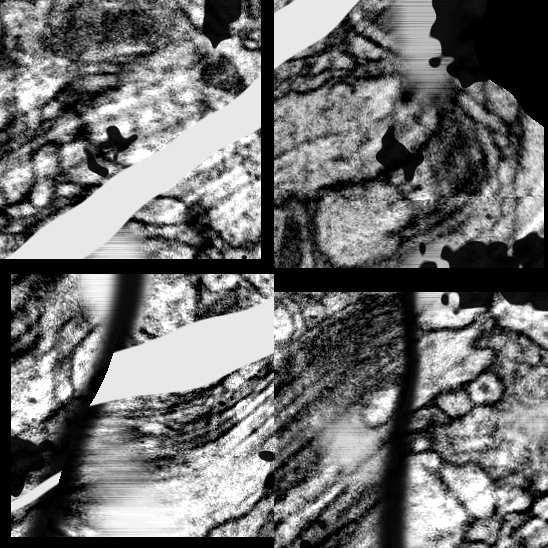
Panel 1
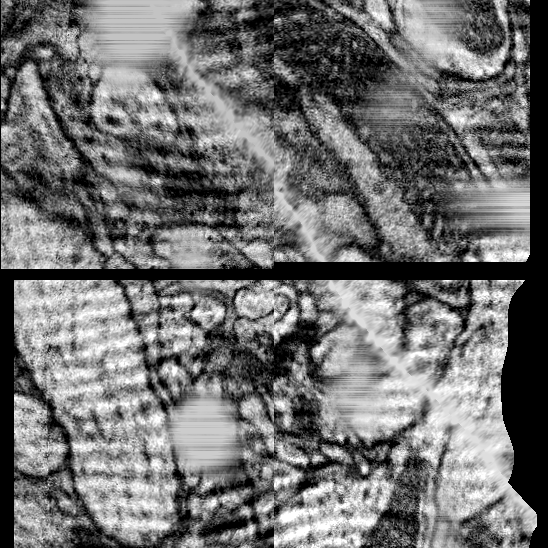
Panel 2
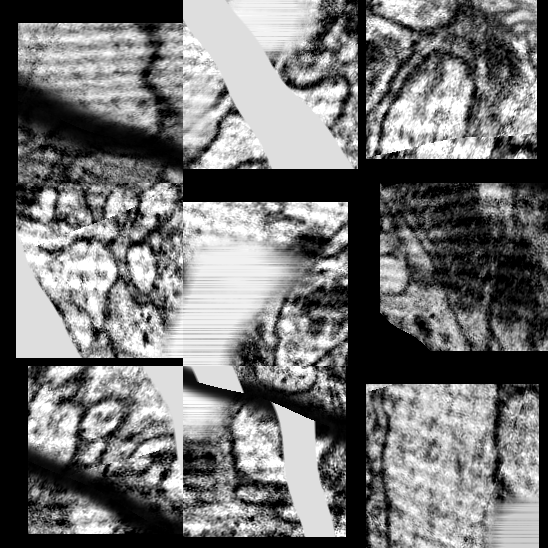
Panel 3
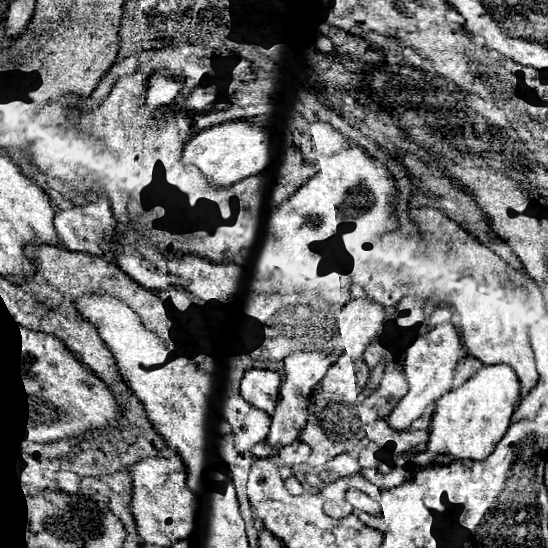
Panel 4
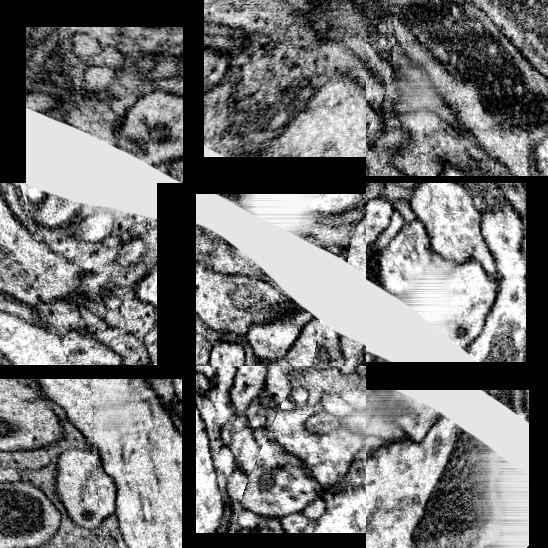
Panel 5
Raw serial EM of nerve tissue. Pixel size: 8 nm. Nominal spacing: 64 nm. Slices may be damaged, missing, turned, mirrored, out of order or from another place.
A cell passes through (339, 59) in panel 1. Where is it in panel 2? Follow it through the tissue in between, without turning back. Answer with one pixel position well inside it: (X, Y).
(173, 376)

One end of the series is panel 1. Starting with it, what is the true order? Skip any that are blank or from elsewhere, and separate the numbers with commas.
1, 3, 2, 5, 4

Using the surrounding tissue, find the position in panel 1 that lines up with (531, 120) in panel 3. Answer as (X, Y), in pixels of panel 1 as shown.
(476, 219)

